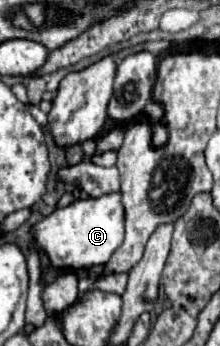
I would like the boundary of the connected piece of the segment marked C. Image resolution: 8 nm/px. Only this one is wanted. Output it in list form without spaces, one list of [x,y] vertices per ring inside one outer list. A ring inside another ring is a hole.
[[[113,192],[99,198],[79,198],[65,208],[57,208],[33,226],[33,234],[55,268],[91,268],[107,264],[111,254],[123,244],[123,224],[125,208],[121,192]]]

